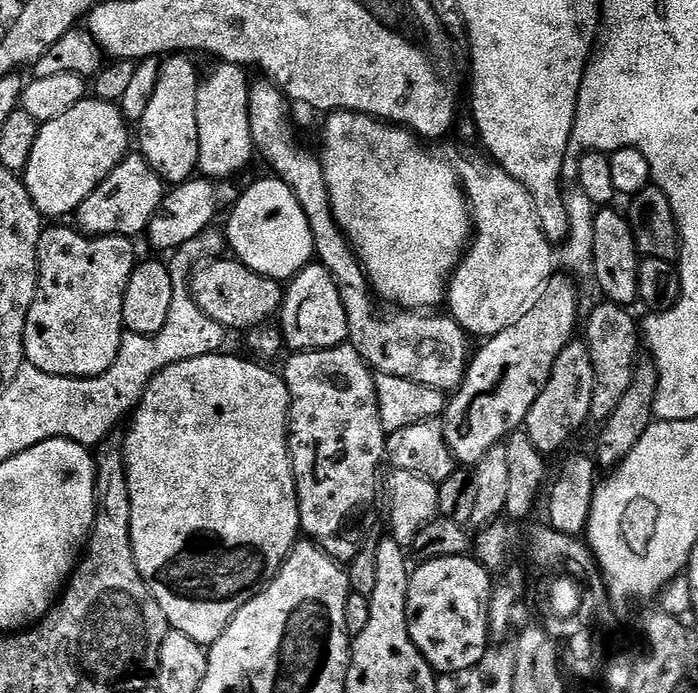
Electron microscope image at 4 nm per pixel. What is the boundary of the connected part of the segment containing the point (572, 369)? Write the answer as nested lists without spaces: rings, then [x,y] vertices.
[[[576,338],[564,347],[562,354],[558,354],[558,362],[554,362],[554,370],[534,406],[530,406],[530,414],[524,420],[522,430],[539,452],[556,452],[584,423],[589,423],[593,398],[594,362],[590,358],[587,343]]]

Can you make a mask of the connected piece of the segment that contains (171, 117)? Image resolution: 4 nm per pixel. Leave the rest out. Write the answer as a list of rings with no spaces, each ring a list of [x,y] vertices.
[[[169,54],[160,60],[158,84],[154,86],[154,94],[150,103],[146,105],[146,114],[138,121],[140,128],[139,155],[150,162],[153,170],[164,180],[165,185],[175,186],[184,184],[197,175],[200,163],[198,162],[198,102],[196,95],[200,89],[201,73],[196,73],[196,64],[191,55]]]

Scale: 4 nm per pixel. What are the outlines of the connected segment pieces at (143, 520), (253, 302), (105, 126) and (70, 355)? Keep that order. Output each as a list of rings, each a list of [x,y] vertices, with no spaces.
[[[203,356],[190,358],[186,362],[174,362],[166,366],[150,381],[134,411],[128,437],[123,437],[124,461],[128,467],[130,486],[130,542],[134,550],[134,562],[141,578],[146,582],[150,594],[162,606],[169,629],[194,638],[194,642],[210,646],[232,624],[232,619],[260,593],[268,581],[280,573],[280,567],[298,543],[300,531],[300,503],[296,497],[296,479],[292,469],[292,455],[288,453],[288,415],[290,414],[290,394],[284,385],[283,375],[263,368],[255,359],[243,360],[240,356]]]
[[[213,258],[193,271],[190,281],[192,297],[196,299],[200,309],[225,330],[251,330],[267,325],[271,321],[268,319],[271,316],[273,319],[284,304],[285,285],[250,270],[238,259],[224,259]]]
[[[86,98],[78,102],[62,118],[39,125],[34,150],[22,179],[41,217],[71,217],[92,191],[100,185],[129,155],[129,121],[117,105]]]
[[[45,227],[40,234],[38,242],[38,258],[40,263],[40,280],[36,284],[36,297],[28,311],[26,318],[26,330],[24,331],[24,358],[29,364],[33,364],[38,370],[42,370],[46,374],[54,374],[55,376],[74,376],[77,380],[89,380],[91,376],[101,376],[106,374],[106,370],[110,370],[110,366],[114,366],[114,362],[118,358],[118,350],[122,338],[126,335],[124,319],[122,318],[122,302],[126,298],[126,286],[130,282],[130,274],[136,269],[138,263],[138,255],[136,256],[136,248],[131,239],[126,236],[86,236],[83,232],[72,228],[52,228]]]

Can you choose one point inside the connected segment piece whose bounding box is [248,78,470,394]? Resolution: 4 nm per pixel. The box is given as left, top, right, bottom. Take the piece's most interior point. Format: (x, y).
(432, 350)

